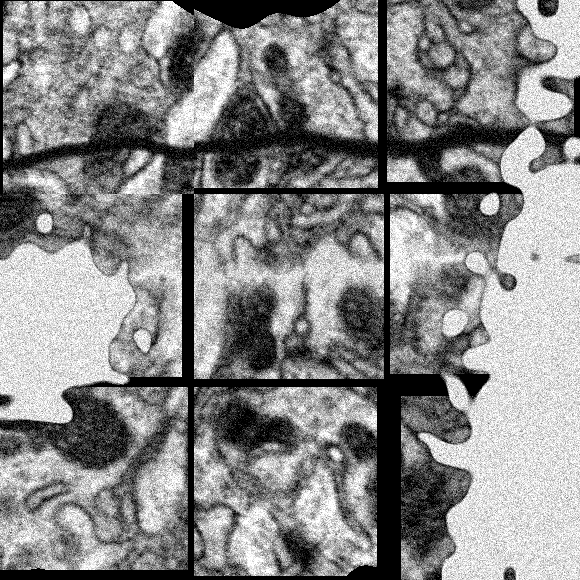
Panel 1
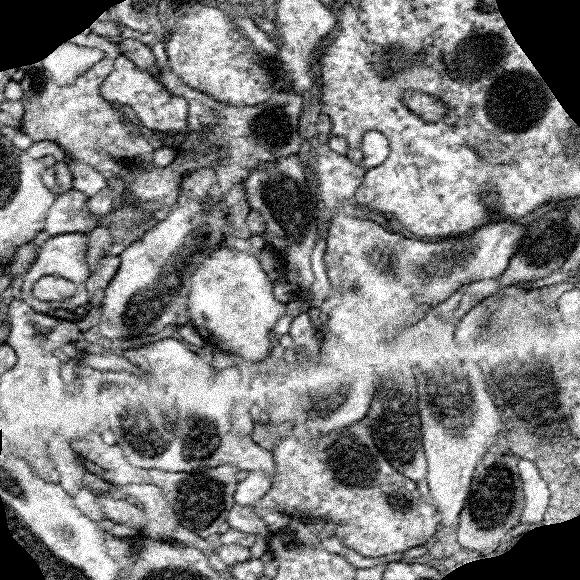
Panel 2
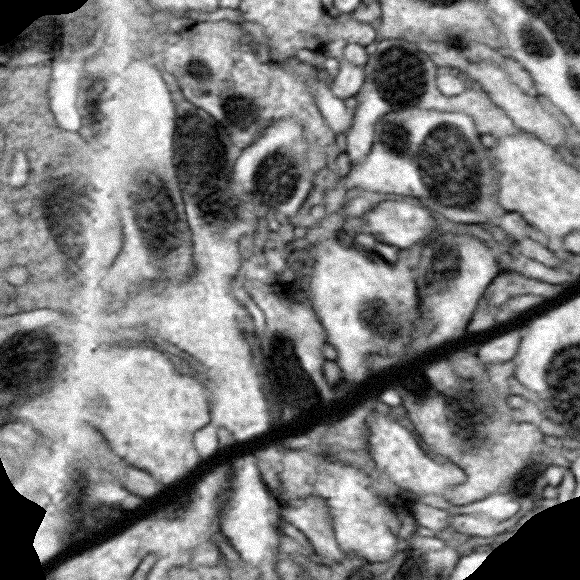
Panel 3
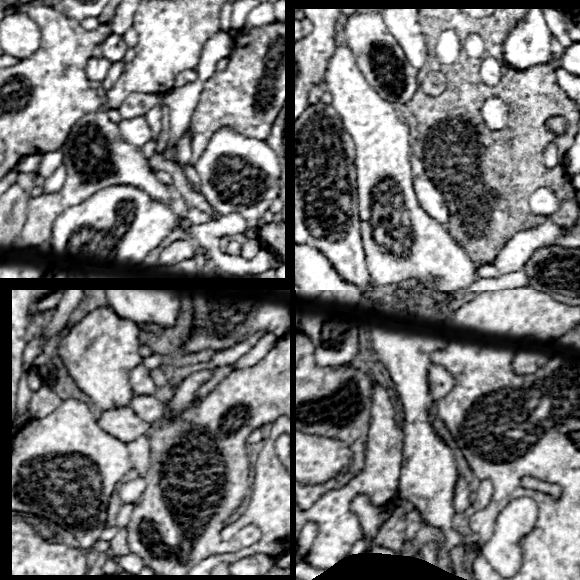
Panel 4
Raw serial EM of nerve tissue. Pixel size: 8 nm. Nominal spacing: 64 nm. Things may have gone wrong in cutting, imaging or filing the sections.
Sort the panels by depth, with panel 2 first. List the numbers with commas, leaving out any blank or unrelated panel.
2, 3, 1, 4

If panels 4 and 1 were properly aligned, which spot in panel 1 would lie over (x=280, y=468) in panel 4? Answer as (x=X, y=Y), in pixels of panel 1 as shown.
(x=312, y=485)

